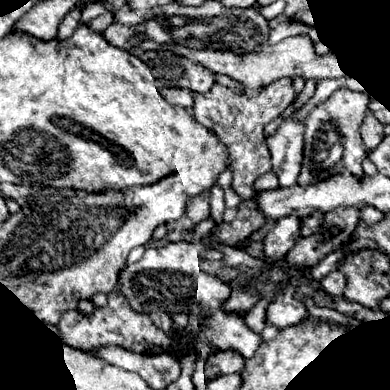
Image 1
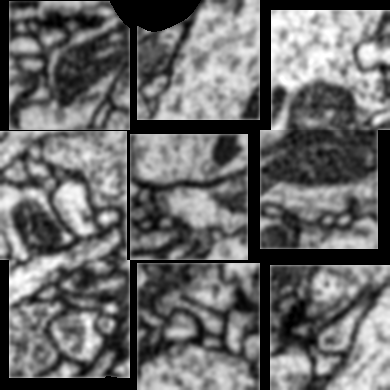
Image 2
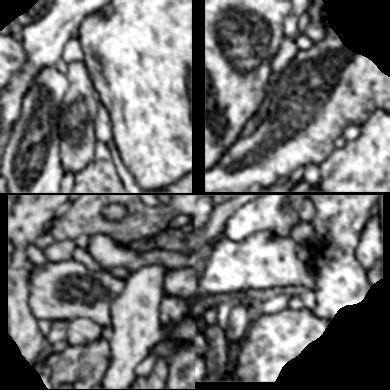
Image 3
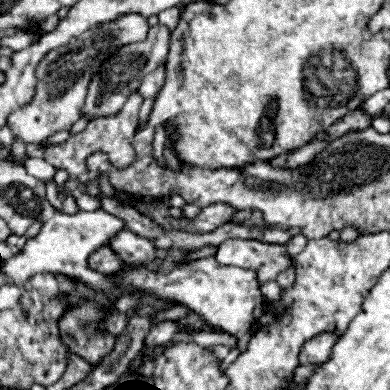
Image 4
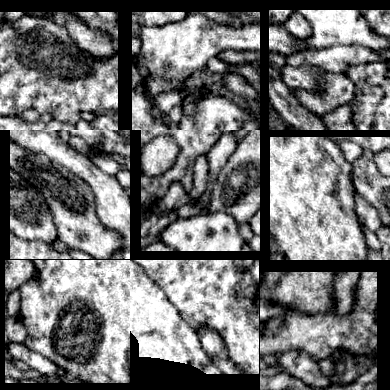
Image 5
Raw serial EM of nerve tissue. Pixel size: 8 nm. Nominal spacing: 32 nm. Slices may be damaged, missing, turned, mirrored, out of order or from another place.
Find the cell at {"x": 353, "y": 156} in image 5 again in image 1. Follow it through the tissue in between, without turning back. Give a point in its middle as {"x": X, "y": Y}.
{"x": 99, "y": 25}

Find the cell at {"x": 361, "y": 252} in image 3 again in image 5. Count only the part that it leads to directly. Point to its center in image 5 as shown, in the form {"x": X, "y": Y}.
{"x": 211, "y": 342}

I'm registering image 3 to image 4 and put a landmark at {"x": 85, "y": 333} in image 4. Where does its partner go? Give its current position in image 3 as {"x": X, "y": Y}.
{"x": 189, "y": 379}

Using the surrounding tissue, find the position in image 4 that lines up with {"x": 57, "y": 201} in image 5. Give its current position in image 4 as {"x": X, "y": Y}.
{"x": 74, "y": 82}

